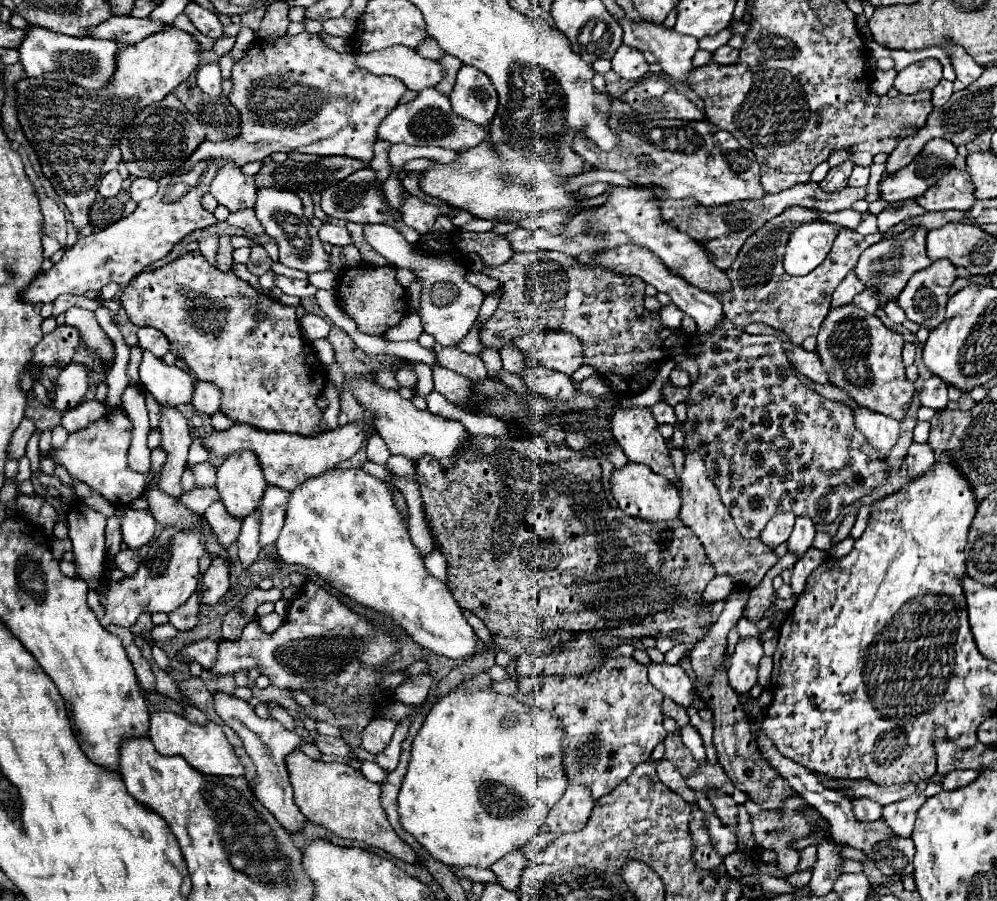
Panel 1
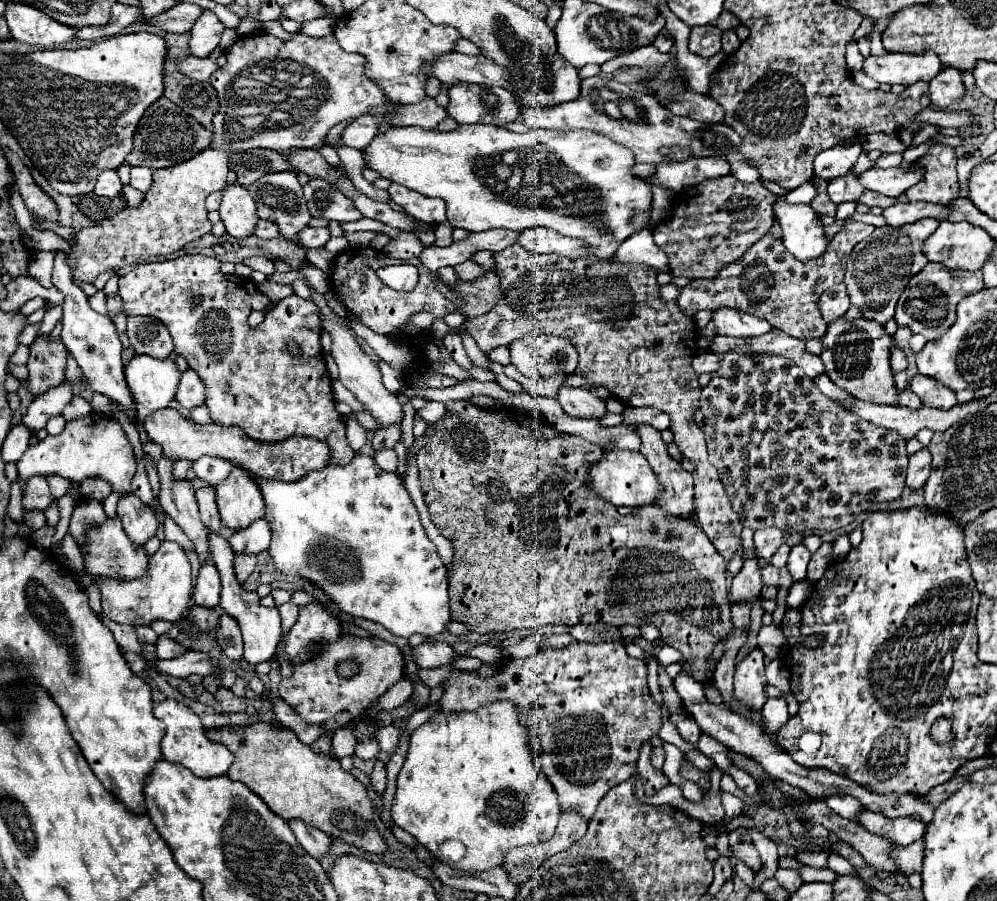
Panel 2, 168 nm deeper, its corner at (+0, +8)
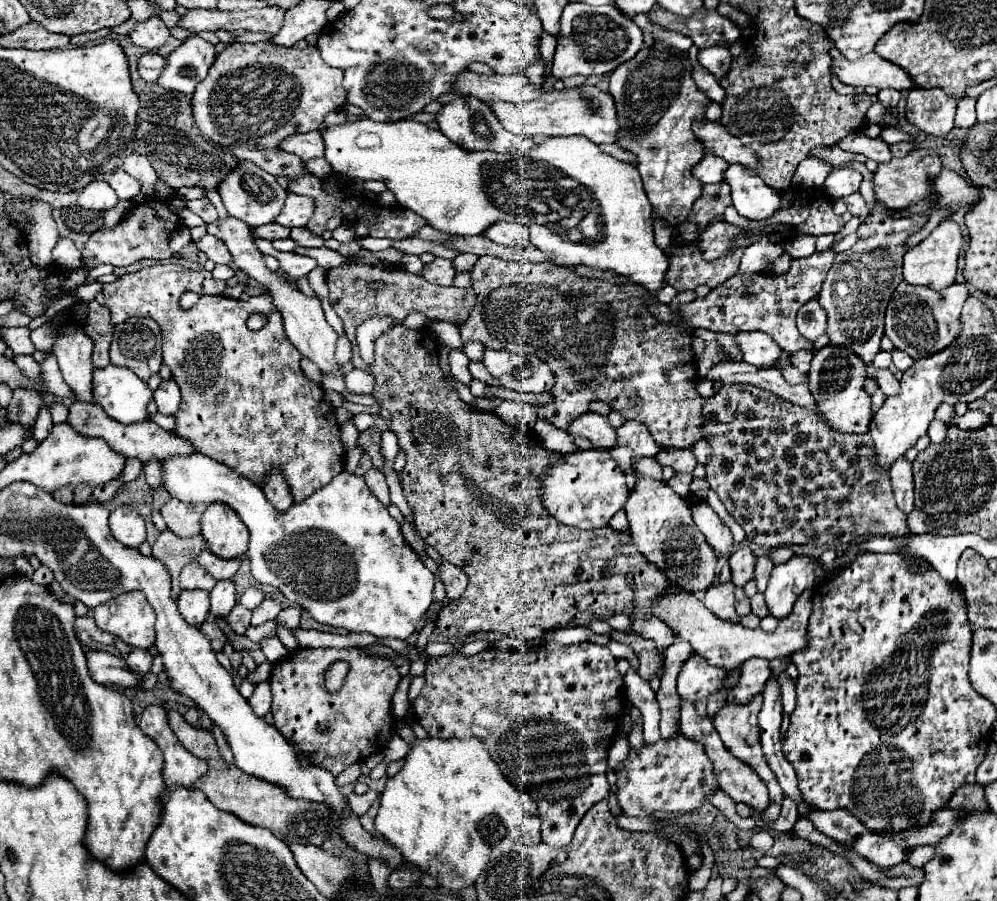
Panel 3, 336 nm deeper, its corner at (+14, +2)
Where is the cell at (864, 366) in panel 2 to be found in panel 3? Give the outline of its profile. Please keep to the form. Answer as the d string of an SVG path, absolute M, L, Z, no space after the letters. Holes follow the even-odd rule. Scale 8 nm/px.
M825 346L823 350L815 352L809 372L809 390L817 404L817 416L821 416L825 424L829 424L829 428L833 428L835 432L865 434L869 430L869 420L873 412L869 408L871 398L863 390L863 380L865 364L853 352L833 346Z

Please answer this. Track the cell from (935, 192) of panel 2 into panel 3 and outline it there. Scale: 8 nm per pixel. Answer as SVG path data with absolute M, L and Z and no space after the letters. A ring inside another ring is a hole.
M913 150L903 158L891 158L887 164L879 164L873 174L873 190L879 202L883 202L887 208L905 208L911 202L919 202L931 196L931 176L939 174L941 170L941 158L933 150Z

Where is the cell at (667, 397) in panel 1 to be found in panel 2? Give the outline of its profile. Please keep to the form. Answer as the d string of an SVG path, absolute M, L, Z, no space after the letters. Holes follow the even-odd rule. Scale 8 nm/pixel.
M519 244L497 252L493 258L495 272L501 278L503 298L487 314L465 322L477 346L487 354L527 334L543 332L563 336L577 346L577 374L583 374L595 386L603 384L627 406L653 406L667 412L675 444L695 464L693 520L725 560L731 560L735 554L745 560L741 542L743 526L731 508L717 469L707 460L705 434L693 422L701 392L697 374L689 370L691 356L699 352L695 322L675 302L667 304L659 298L655 270L651 274L635 266L605 264L599 260L541 256L523 250Z

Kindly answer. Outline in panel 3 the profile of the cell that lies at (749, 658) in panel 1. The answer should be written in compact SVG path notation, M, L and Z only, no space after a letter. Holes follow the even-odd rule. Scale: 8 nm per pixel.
M755 696L749 704L743 704L743 706L741 704L727 704L723 710L717 712L713 722L715 722L715 728L717 728L725 748L735 758L745 762L747 766L751 766L759 774L759 778L769 786L769 794L771 794L773 802L781 802L783 800L781 786L777 784L777 778L773 776L771 768L765 764L765 754L761 752L761 734L759 734L759 728L757 728L757 714L761 712L761 702L763 702L763 696Z

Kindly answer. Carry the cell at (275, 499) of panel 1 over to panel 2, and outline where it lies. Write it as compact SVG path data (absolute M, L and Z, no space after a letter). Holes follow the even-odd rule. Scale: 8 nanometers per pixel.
M259 518L247 526L247 530L237 530L229 538L229 546L233 552L249 552L259 554L261 550L267 550L271 542L271 528L265 518Z

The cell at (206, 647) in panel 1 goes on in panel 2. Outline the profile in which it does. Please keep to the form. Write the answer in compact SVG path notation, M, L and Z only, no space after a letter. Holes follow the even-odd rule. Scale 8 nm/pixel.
M159 636L157 640L157 658L175 658L179 654L185 654L189 648L183 644L177 644L175 640L167 636Z

